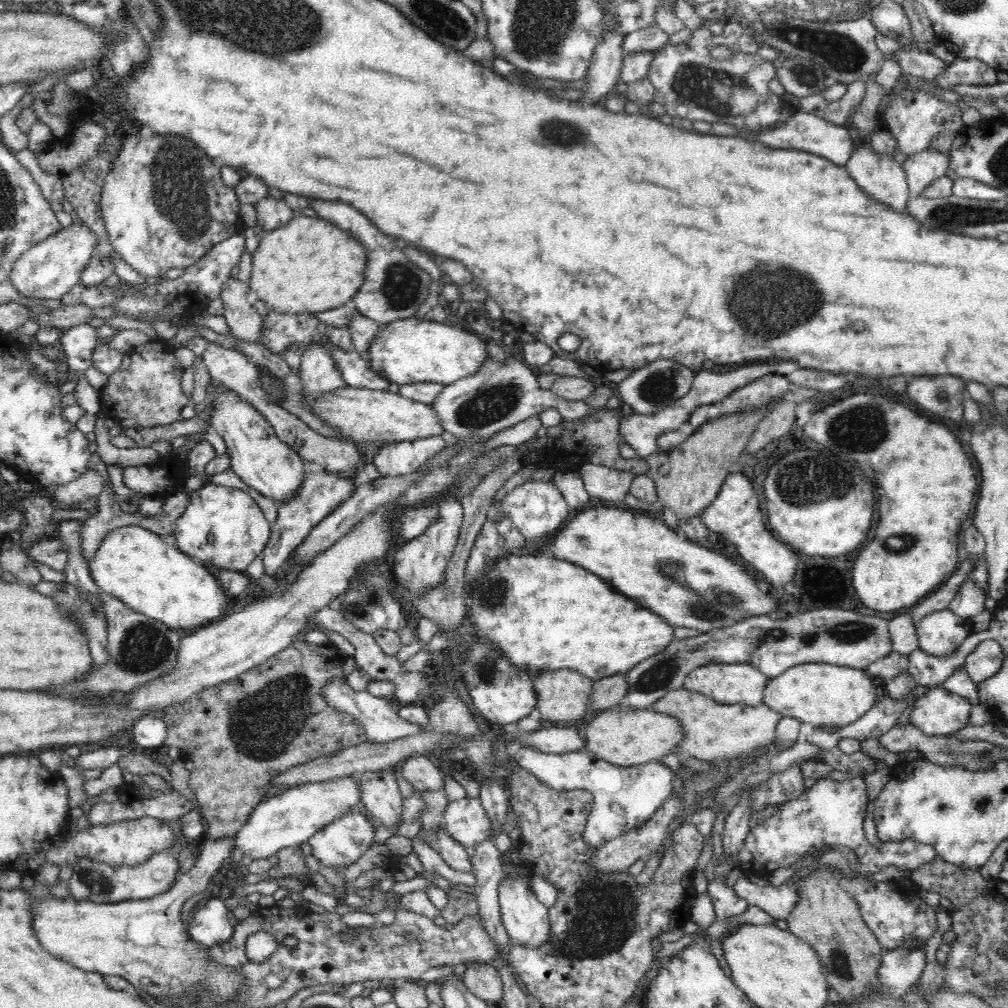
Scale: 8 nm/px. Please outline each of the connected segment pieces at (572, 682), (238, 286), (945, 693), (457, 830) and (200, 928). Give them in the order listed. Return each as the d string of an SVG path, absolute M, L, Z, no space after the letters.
M542 670L533 682L542 721L568 724L590 712L588 696L594 684L573 670Z
M232 274L224 283L219 298L223 300L223 316L230 336L263 345L263 318L252 305L253 296L249 283L235 278Z
M932 687L922 697L916 698L909 720L928 736L949 735L968 725L970 712L972 712L972 703L968 698L944 688Z
M478 797L450 801L443 814L444 828L464 848L486 840L492 834L492 821Z
M218 898L208 900L194 914L192 923L187 926L188 935L200 947L208 950L224 944L234 935L234 926L228 921L228 908Z

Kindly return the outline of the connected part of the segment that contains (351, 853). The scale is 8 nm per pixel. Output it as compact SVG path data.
M358 809L348 811L343 817L334 822L323 826L316 834L313 834L308 840L312 847L312 854L320 864L328 867L348 867L352 866L358 858L374 844L376 824L370 823L367 816L361 814Z

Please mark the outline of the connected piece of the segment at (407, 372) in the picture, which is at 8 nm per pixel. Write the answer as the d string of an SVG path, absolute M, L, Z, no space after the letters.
M414 316L380 325L378 332L367 350L369 366L382 378L399 385L436 382L448 386L478 372L480 365L490 357L484 340L452 319L441 323Z

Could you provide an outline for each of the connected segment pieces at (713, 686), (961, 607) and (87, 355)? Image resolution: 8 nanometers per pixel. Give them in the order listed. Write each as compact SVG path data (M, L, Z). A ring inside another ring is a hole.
M749 663L716 664L696 667L684 680L683 688L705 694L723 705L745 704L758 706L763 703L763 692L771 679Z
M968 578L960 584L958 588L958 594L954 596L954 600L949 604L948 608L967 621L973 616L980 614L984 610L984 601L987 596L985 592L981 590L979 584L973 579Z
M88 323L64 329L58 347L64 352L71 373L79 376L93 366L93 352L100 344L96 328Z

